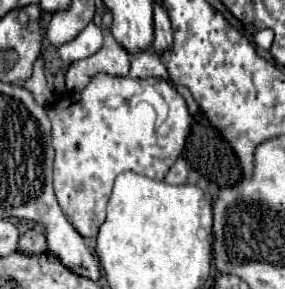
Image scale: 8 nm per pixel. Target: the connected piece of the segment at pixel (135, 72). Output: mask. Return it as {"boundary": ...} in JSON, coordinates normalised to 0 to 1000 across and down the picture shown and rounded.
{"boundary":[[[533,170],[463,190],[456,211],[463,211],[463,232],[456,232],[449,266],[470,266],[470,273],[477,266],[491,266],[491,273],[512,273],[512,266],[568,266],[568,273],[589,273],[582,232],[568,225],[554,183],[533,176]]]}

